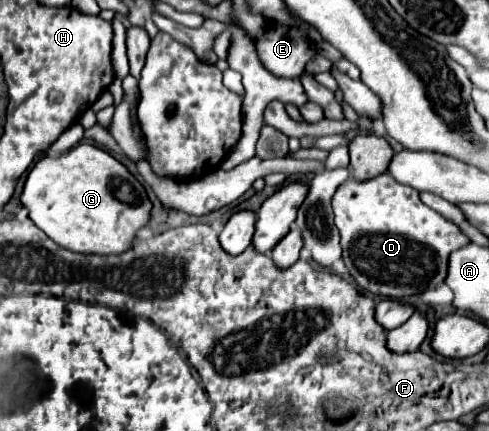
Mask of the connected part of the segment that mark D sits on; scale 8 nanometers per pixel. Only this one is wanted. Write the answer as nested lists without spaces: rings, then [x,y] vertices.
[[[389,173],[367,181],[349,177],[333,195],[333,213],[351,277],[361,289],[391,299],[435,287],[447,277],[449,253],[469,243],[455,223],[427,207],[413,187],[397,183]]]

